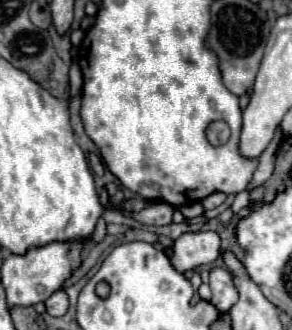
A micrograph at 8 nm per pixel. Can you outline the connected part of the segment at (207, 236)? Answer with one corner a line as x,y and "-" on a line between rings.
215,231
185,233
173,245
171,265
179,273
185,273
187,269
213,263
217,259
217,251
219,251
219,239

